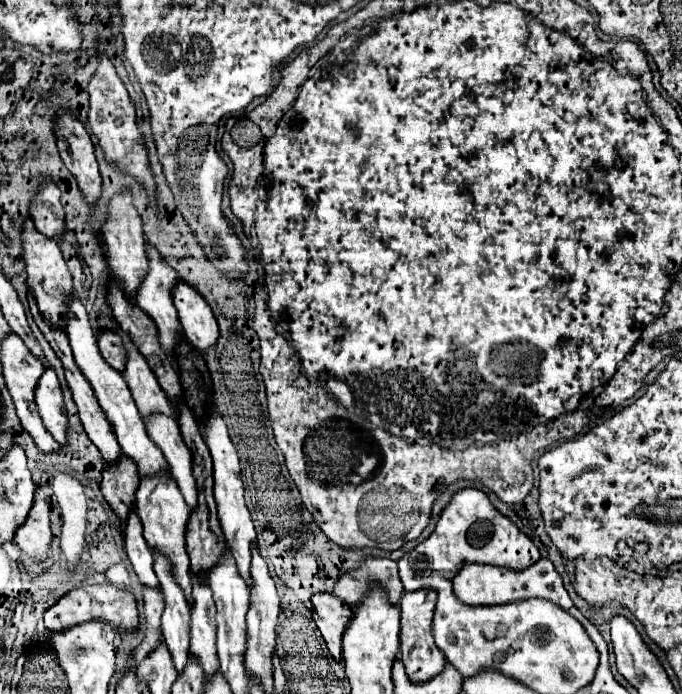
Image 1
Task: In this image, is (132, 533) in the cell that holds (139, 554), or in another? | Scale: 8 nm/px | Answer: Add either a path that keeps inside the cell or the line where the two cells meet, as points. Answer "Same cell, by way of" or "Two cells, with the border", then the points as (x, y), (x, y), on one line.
Same cell, by way of (130, 547)

